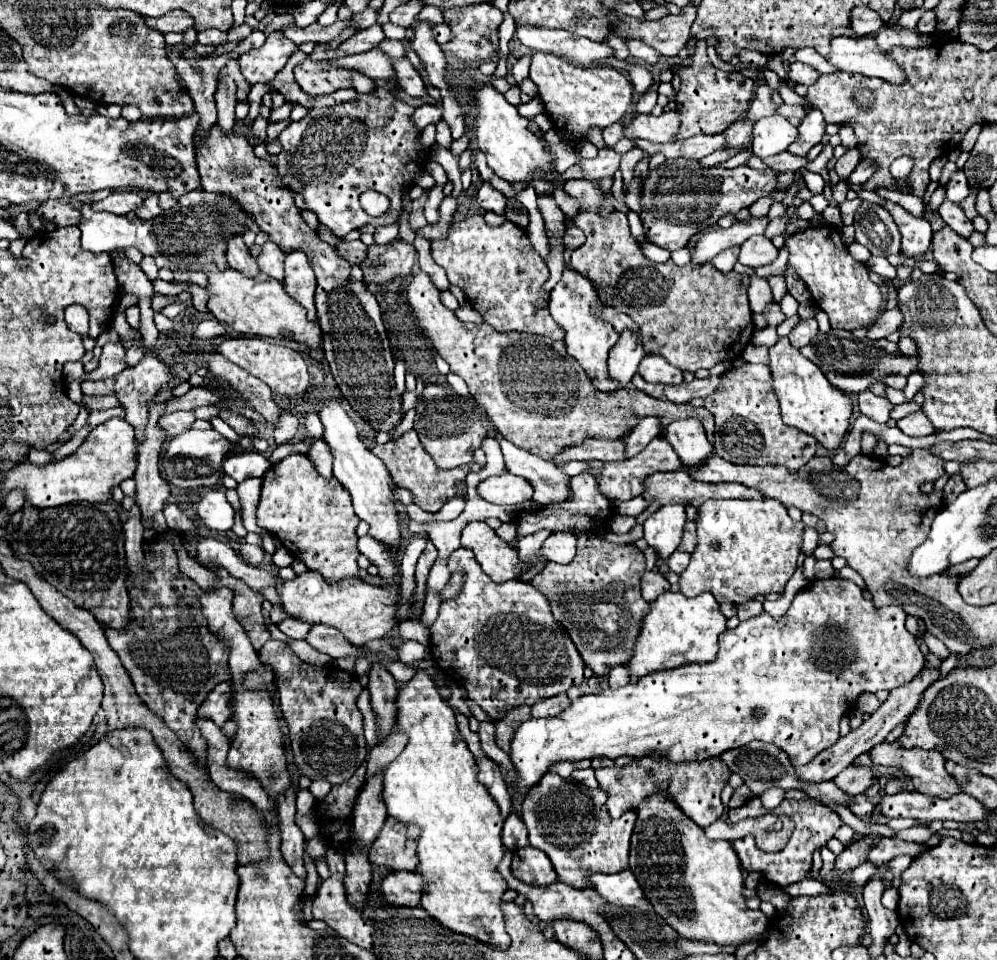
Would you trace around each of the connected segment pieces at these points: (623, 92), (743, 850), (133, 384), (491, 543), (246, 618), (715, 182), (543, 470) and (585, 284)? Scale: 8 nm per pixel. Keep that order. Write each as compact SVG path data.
M532 53L530 79L538 87L538 97L544 103L544 113L552 121L552 127L570 143L584 141L594 127L604 129L620 121L632 103L632 85L628 79L606 65L584 69L550 53Z
M812 799L784 801L778 809L774 809L774 813L784 813L796 823L796 829L790 837L788 845L780 853L766 853L766 851L758 849L754 841L732 841L732 847L738 853L738 859L740 859L740 863L746 871L762 873L770 883L786 889L788 885L792 885L796 881L802 881L808 875L808 871L812 869L812 855L818 849L826 847L826 843L834 837L834 833L842 825L842 819L828 805L822 805L822 803L812 801Z
M146 345L144 349L146 349L146 355L142 357L142 361L136 367L124 369L122 373L114 375L112 379L82 381L84 395L116 395L118 401L122 401L122 405L126 407L126 421L132 421L134 429L136 429L136 445L142 445L142 441L144 441L144 429L146 429L146 421L148 421L146 401L158 393L158 387L162 387L164 383L168 383L172 379L170 369L158 357L154 357L154 345Z
M472 521L462 529L462 547L472 549L482 571L496 583L518 579L524 571L516 547L502 541L486 523Z
M212 567L212 571L216 571L220 575L220 583L216 587L230 587L234 591L234 615L236 615L238 623L242 623L242 627L246 629L246 635L250 637L252 647L256 651L260 651L260 647L270 639L270 633L268 633L268 629L264 625L264 617L262 617L264 597L260 593L252 591L242 581L234 579L226 569Z
M668 159L650 171L644 181L642 223L646 237L662 249L676 251L700 231L714 225L722 215L736 215L742 207L750 207L756 199L776 191L776 171L756 171L752 167L700 167L690 159Z
M500 439L500 447L506 471L530 481L536 503L548 505L554 501L564 501L568 497L568 475L558 471L552 461L544 461L538 455L512 445L506 439Z
M564 267L564 273L562 273L562 279L558 281L558 285L552 289L550 293L550 301L548 301L548 309L550 309L550 315L554 317L554 321L564 329L566 337L564 337L564 343L566 343L566 349L568 353L584 367L584 371L588 373L588 377L594 381L596 389L600 391L614 391L614 389L620 389L618 383L610 381L608 379L608 373L606 373L606 359L608 359L608 351L612 349L612 345L618 341L618 333L614 331L614 327L602 319L598 319L596 315L592 315L592 309L594 311L600 311L602 309L602 303L598 299L598 293L592 285L590 279L586 279L584 275L576 273L574 269L568 269Z

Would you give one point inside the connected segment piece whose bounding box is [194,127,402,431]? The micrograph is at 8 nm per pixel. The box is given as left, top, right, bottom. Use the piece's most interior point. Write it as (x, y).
(354, 340)

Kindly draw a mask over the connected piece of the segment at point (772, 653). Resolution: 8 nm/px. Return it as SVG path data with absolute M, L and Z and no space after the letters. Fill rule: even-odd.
M824 579L824 581L816 581L810 587L806 587L804 591L800 591L794 599L790 609L786 611L786 615L782 619L772 619L768 613L762 613L758 617L752 617L748 621L742 621L736 629L728 629L720 635L720 651L716 655L716 659L708 665L682 665L670 671L654 671L650 675L644 675L638 679L638 683L628 683L626 687L618 687L618 689L606 689L600 693L592 693L592 695L582 695L578 699L572 699L568 709L564 709L562 713L554 715L554 717L540 717L540 719L526 719L520 723L520 727L516 729L512 741L510 741L510 759L514 765L514 789L518 793L526 793L530 791L548 771L552 765L562 763L562 761L582 761L582 759L596 759L596 757L608 757L608 759L616 759L622 755L630 755L630 757L648 757L654 753L668 757L670 761L678 763L678 761L704 761L708 757L718 757L720 753L746 745L750 741L764 741L764 743L774 743L778 745L782 751L788 753L790 761L794 767L798 765L806 765L808 761L812 761L820 751L824 751L826 747L834 745L840 737L838 733L838 721L842 719L844 713L848 713L856 701L856 697L864 691L868 693L876 693L880 689L894 689L900 687L908 681L914 679L914 675L924 667L924 655L916 643L916 637L904 627L906 621L906 613L902 607L884 607L884 609L876 609L872 605L872 601L862 597L862 591L858 589L856 583L848 581L848 579Z

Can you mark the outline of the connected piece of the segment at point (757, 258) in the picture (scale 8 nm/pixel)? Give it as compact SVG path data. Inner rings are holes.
M758 235L758 237L750 237L746 243L742 243L738 261L748 267L760 267L760 265L772 263L776 259L776 255L778 255L778 249L772 245L772 241L766 239L764 235Z

